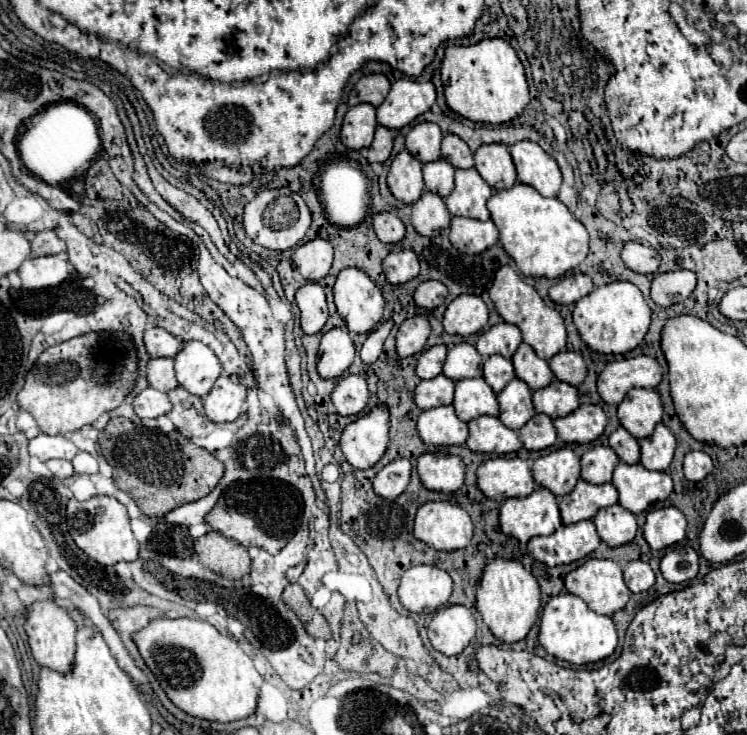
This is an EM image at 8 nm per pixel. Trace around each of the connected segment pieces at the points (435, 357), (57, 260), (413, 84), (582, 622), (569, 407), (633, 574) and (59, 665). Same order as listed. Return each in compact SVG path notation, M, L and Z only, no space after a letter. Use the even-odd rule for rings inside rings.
M433 346L433 348L425 350L417 362L417 376L421 380L429 380L429 378L439 376L443 370L445 356L447 356L447 346Z
M59 252L59 254L53 254L53 256L27 258L19 266L19 276L21 276L23 288L27 288L27 290L57 286L69 276L67 254Z
M397 80L383 104L377 108L377 122L389 130L409 126L419 114L435 104L435 86L419 80Z
M559 594L547 602L541 612L541 626L539 626L539 642L547 650L547 654L555 656L557 660L571 662L575 666L591 664L605 660L617 648L617 630L609 616L595 614L581 598L573 594Z
M553 380L547 388L533 392L535 412L547 414L551 420L571 414L579 406L577 388L559 380Z
M635 560L635 562L625 564L623 578L625 578L627 588L633 594L639 594L639 592L649 590L653 586L653 582L655 582L655 574L653 574L651 566L647 562L641 562L641 560Z
M35 602L27 610L27 620L25 620L25 632L29 636L29 648L39 666L47 666L59 674L67 674L71 664L73 664L73 654L75 654L75 632L77 626L69 618L67 610L53 604L53 602Z

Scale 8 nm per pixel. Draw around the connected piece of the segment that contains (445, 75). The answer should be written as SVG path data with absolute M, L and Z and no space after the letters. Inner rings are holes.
M501 38L481 40L475 46L447 48L445 58L441 62L441 82L447 106L455 114L473 122L511 122L521 116L521 112L529 104L529 86L523 64L517 58L515 50L507 44L507 40Z

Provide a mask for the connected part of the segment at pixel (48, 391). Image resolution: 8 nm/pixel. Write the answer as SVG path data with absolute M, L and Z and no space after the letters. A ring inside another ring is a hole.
M91 332L91 334L77 336L65 344L57 344L57 346L45 350L39 356L39 360L33 364L33 368L27 374L25 386L17 394L17 402L23 410L33 414L41 432L65 434L65 432L75 432L77 428L81 428L85 424L93 424L103 412L117 408L123 402L123 398L131 392L131 384L135 384L135 376L137 376L137 358L135 358L133 344L131 342L121 344L119 348L113 348L113 354L111 354L107 350L109 338L111 338L111 334L105 334L105 332L103 334Z

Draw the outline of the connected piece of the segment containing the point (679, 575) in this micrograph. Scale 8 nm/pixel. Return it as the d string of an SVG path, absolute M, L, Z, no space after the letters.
M691 546L671 548L661 558L661 574L667 582L689 582L699 572L699 554Z

